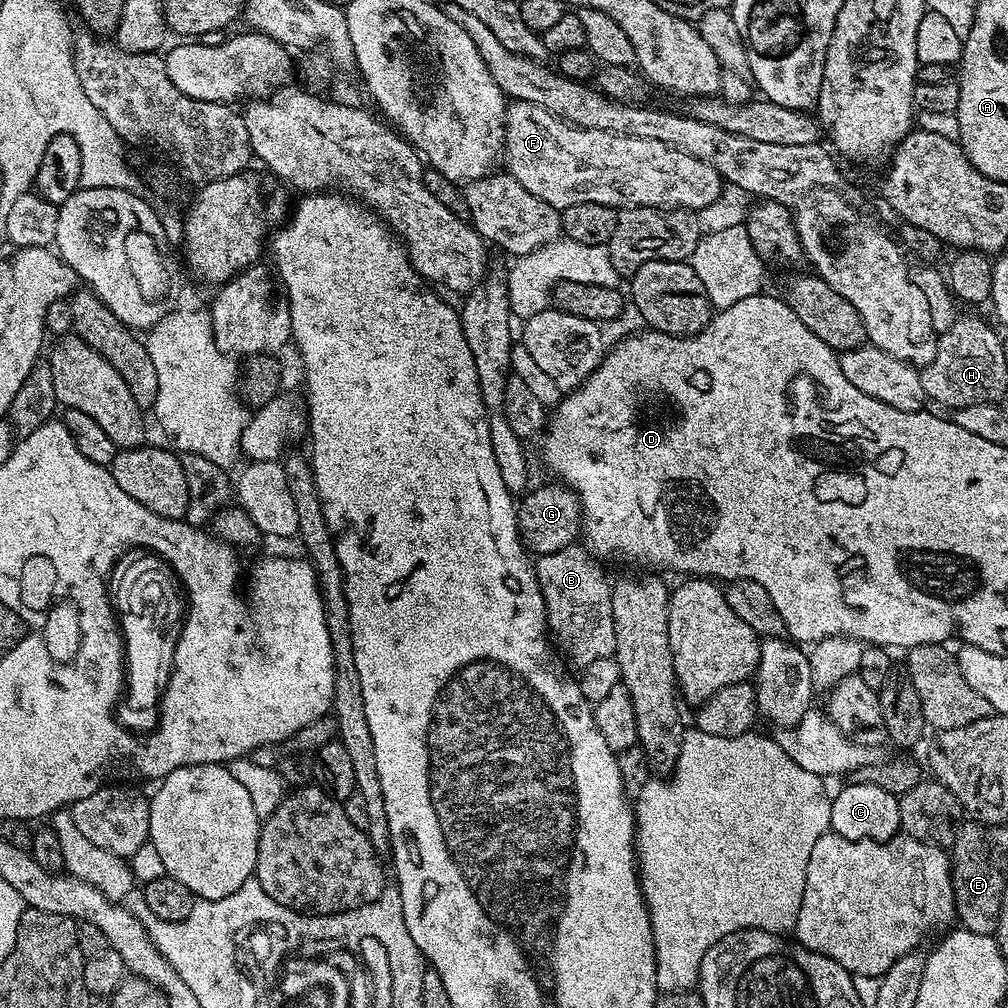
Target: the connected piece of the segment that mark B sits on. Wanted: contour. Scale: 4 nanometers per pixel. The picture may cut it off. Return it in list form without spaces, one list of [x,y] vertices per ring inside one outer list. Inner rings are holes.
[[[579,543],[539,557],[534,564],[538,586],[546,602],[551,639],[562,656],[564,651],[563,659],[573,660],[577,669],[585,668],[597,658],[610,658],[616,654],[612,584],[599,566],[587,547]]]

